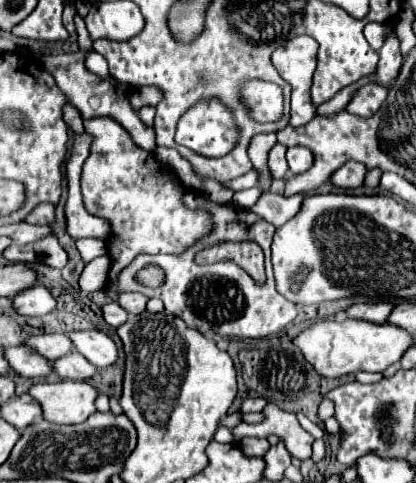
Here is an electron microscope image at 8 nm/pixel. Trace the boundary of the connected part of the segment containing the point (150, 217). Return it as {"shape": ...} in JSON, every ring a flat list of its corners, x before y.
{"shape":[[84,119,84,129,94,135,94,143,82,167,82,199,90,213,102,215,112,223,112,235,106,241,112,259,110,279,116,279,138,253,182,253,210,231,208,211,186,209,180,201,186,189,176,183,172,173,152,153,134,147,128,131,116,119]]}

